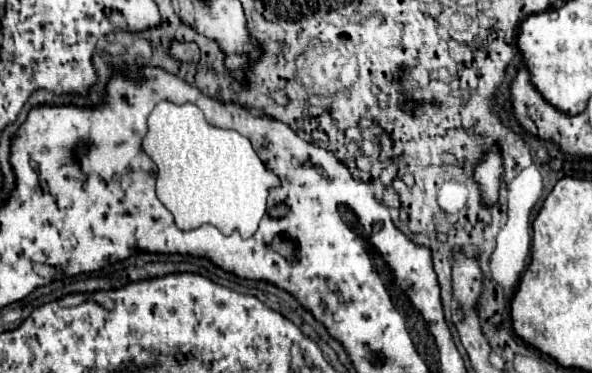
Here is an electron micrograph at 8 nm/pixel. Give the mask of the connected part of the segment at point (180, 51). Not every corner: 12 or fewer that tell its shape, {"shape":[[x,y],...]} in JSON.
{"shape":[[171,43],[173,57],[199,61],[195,43]]}

